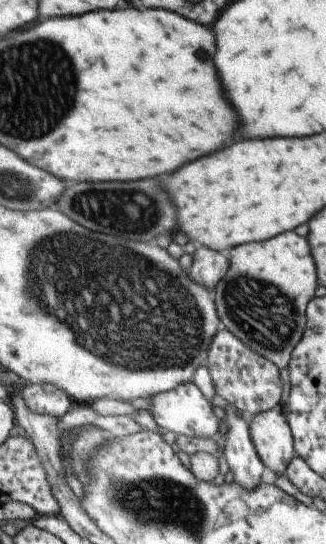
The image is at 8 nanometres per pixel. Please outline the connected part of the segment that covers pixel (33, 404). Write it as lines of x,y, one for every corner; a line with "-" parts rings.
28,383
19,392
29,411
59,419
74,405
69,396
59,388
49,384

